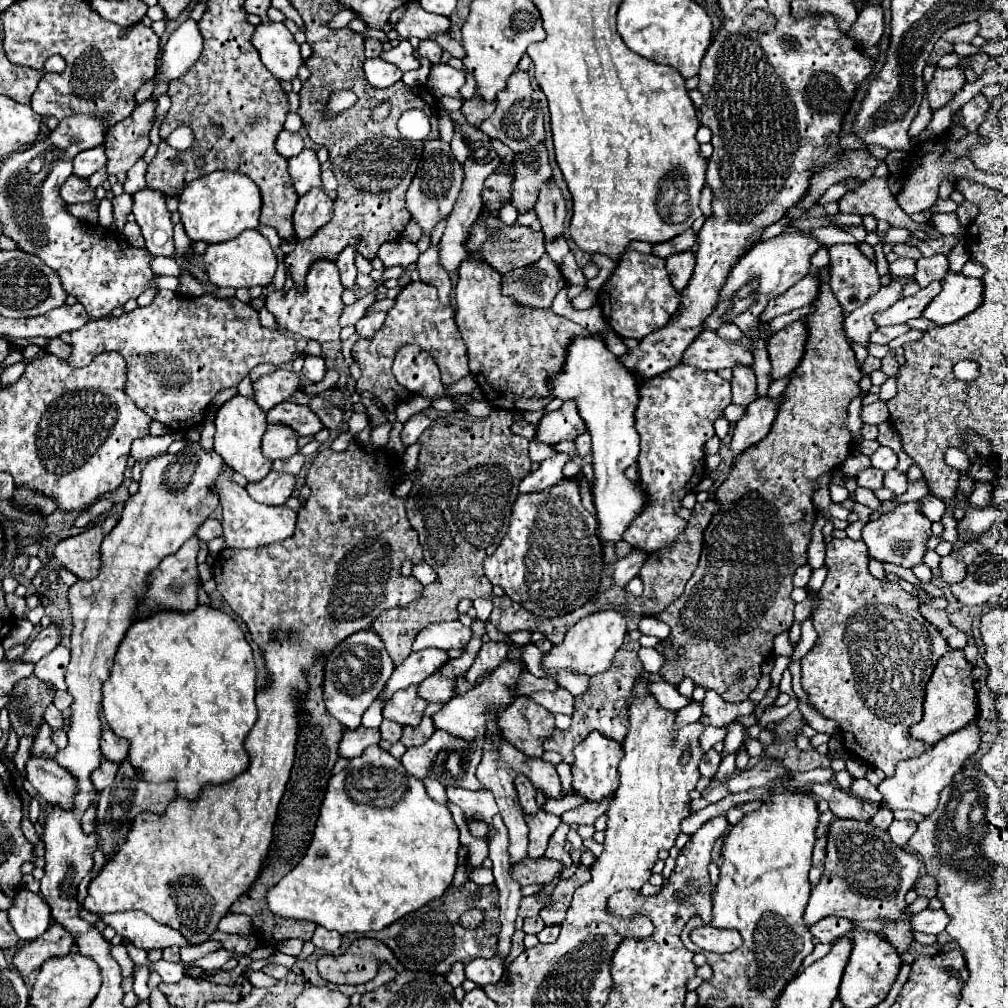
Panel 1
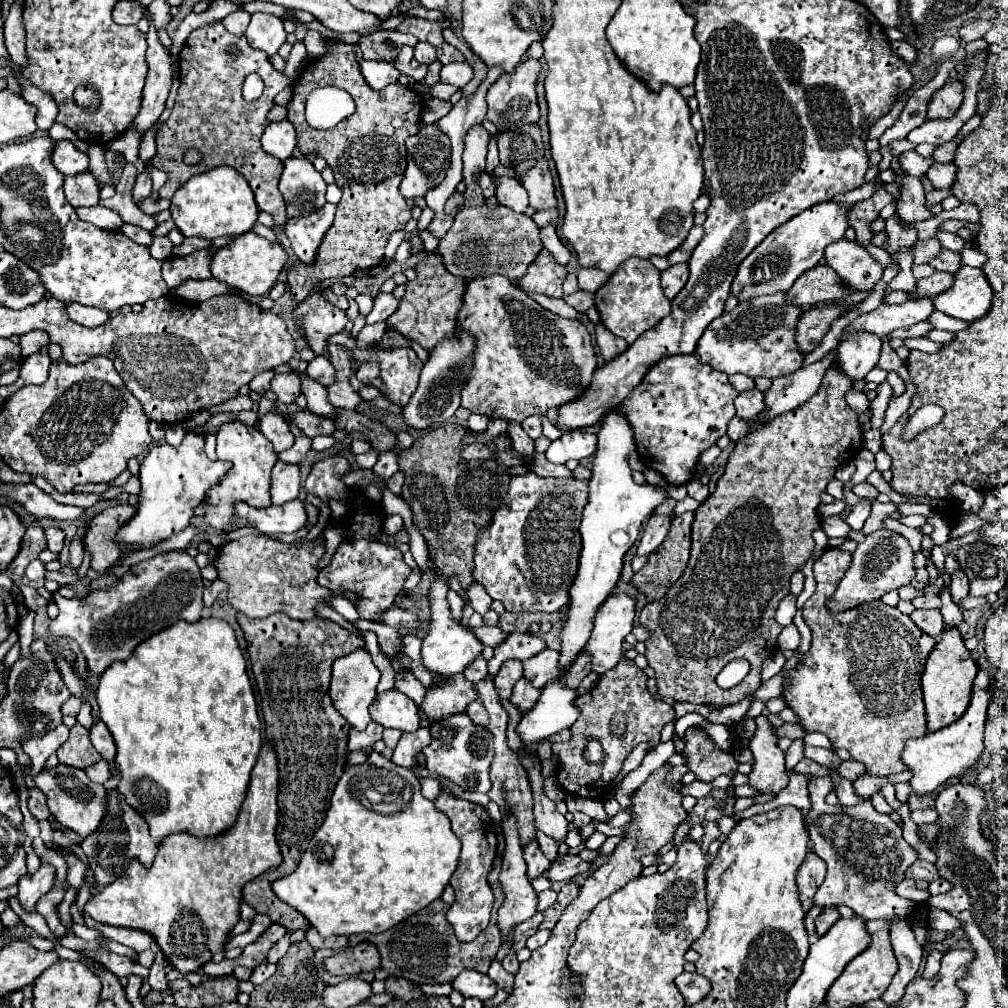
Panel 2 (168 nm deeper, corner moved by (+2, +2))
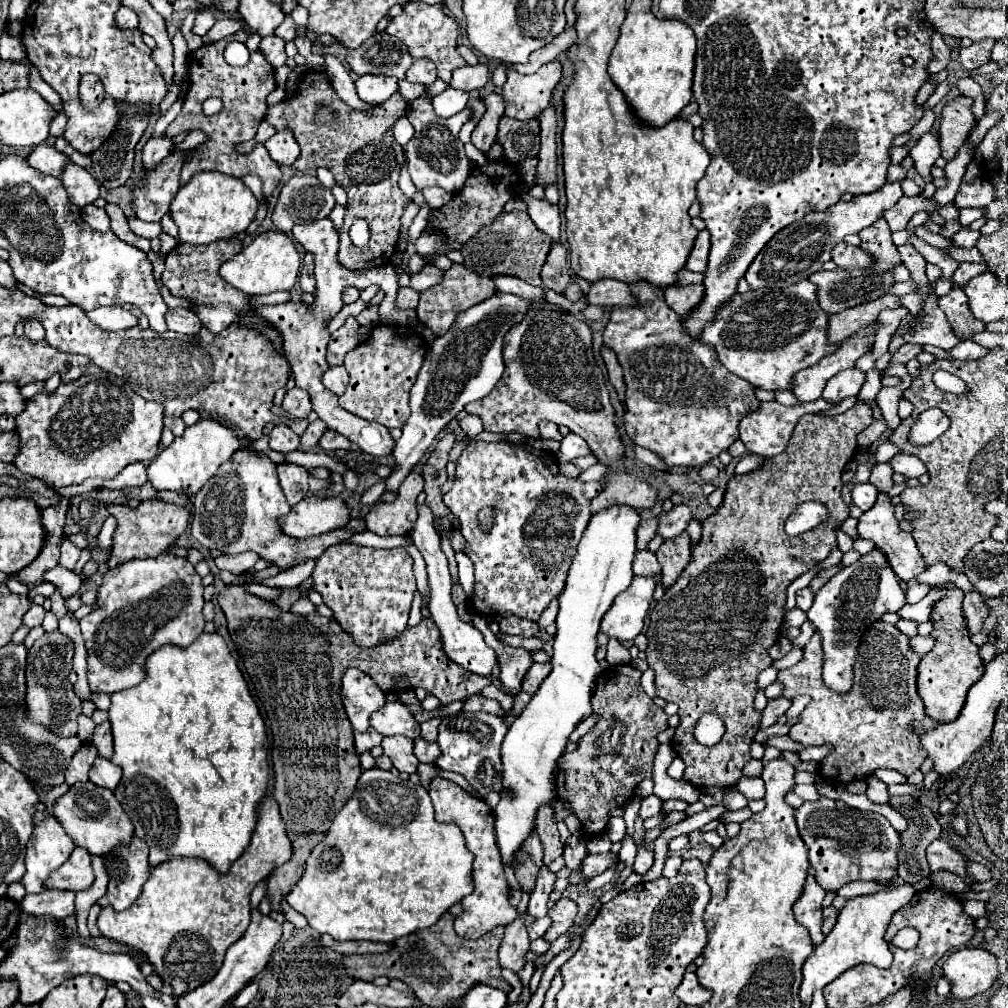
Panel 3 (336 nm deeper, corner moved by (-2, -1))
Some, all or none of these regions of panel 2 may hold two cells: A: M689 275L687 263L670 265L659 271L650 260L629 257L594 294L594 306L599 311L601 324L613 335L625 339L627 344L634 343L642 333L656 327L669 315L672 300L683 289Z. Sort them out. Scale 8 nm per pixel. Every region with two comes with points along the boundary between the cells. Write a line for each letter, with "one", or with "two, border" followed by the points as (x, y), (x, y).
A: two, border (660, 271), (660, 286), (662, 291), (671, 300)

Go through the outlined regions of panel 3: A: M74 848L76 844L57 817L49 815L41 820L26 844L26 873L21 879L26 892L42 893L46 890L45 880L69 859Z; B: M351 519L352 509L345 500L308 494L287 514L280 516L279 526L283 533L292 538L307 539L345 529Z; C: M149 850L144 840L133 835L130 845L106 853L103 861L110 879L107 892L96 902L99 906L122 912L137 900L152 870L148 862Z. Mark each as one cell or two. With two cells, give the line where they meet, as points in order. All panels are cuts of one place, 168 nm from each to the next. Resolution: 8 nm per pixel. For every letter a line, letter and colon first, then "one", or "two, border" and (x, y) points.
A: one
B: one
C: one

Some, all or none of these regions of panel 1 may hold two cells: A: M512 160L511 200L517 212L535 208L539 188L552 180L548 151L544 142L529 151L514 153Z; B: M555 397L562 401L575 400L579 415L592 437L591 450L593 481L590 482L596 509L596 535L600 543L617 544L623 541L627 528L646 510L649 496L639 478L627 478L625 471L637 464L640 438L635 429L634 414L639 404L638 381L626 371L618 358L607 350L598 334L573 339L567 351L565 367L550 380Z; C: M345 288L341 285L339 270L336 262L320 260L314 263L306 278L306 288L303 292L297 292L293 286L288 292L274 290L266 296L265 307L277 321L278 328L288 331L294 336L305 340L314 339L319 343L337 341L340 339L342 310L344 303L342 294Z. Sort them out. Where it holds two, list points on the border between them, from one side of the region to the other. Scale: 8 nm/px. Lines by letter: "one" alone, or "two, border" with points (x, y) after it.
A: one
B: one
C: one

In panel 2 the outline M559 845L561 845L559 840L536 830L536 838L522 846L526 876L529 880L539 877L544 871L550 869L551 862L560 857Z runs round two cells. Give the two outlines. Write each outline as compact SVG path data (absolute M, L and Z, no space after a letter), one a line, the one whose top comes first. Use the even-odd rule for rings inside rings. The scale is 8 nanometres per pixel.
M536 830L536 841L538 842L541 852L545 854L545 857L549 859L549 861L555 861L559 854L559 845L561 842L549 835L545 835L542 831Z
M536 838L528 841L528 844L522 846L522 849L526 862L526 876L529 880L539 877L544 871L550 869L552 861L549 861L545 854L541 852Z

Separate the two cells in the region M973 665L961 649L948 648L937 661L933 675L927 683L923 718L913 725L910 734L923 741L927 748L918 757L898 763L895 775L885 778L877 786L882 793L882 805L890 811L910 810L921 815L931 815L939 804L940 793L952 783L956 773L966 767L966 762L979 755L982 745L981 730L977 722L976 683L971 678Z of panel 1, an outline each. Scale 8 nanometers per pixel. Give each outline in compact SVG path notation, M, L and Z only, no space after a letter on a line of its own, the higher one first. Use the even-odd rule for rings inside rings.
M948 648L937 661L933 675L927 683L924 697L923 718L913 725L910 734L923 741L927 747L935 745L950 733L955 733L977 718L976 683L971 678L973 665L967 661L961 649Z
M975 718L969 725L950 733L944 739L926 748L918 757L905 759L898 763L895 775L885 778L877 786L882 793L882 805L890 811L910 810L921 815L931 815L939 804L940 793L952 783L956 773L966 767L966 762L974 755L979 755L982 745L981 730Z

